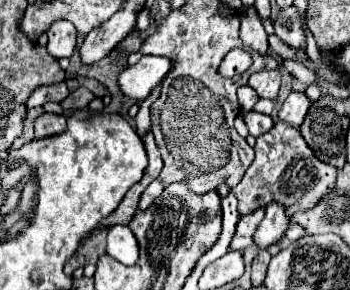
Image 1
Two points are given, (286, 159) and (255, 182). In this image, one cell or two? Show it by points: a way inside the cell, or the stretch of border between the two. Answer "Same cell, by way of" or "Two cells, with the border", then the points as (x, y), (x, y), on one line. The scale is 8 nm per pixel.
Same cell, by way of (272, 177)

